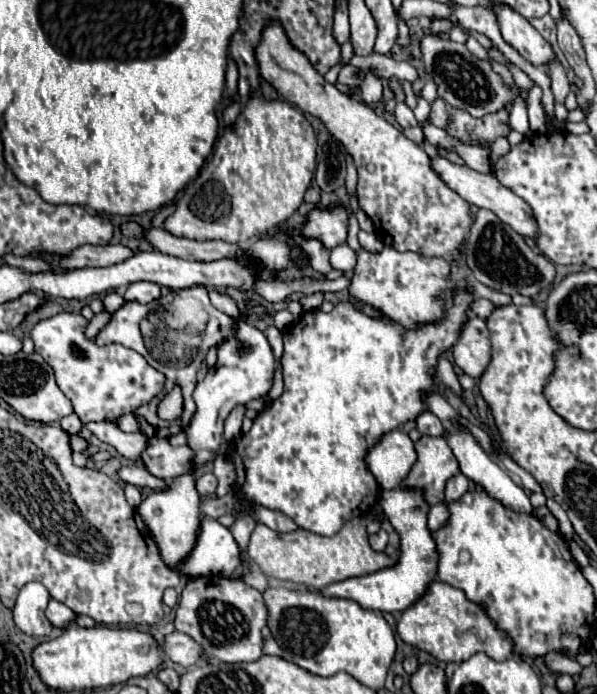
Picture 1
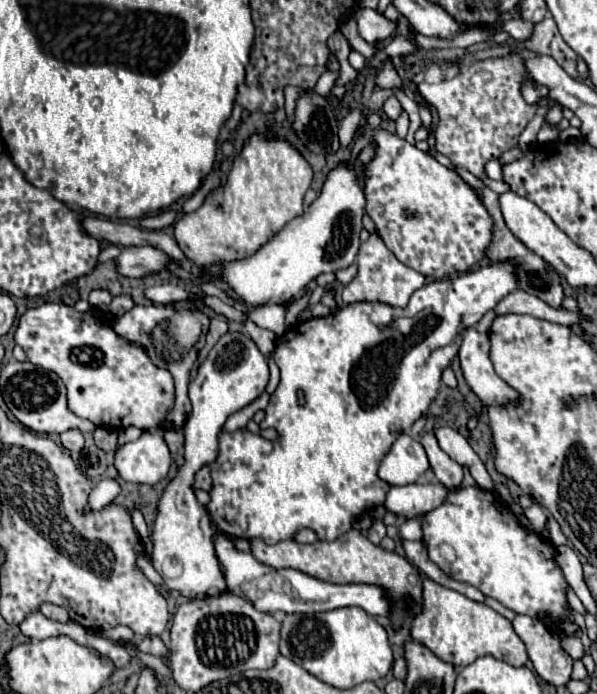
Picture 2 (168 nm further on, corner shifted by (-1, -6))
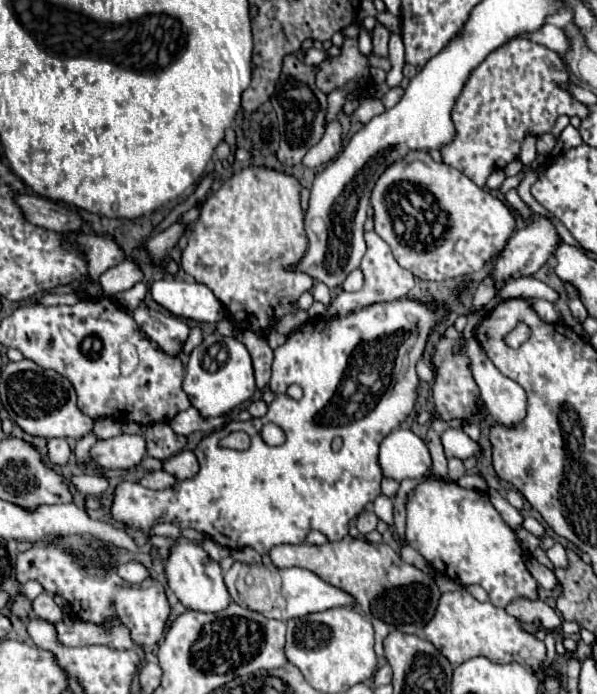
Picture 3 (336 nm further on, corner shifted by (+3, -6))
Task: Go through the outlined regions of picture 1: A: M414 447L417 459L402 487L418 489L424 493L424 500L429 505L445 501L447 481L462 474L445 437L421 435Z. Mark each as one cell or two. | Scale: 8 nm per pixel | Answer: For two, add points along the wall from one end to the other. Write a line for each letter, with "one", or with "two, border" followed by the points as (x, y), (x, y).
A: one

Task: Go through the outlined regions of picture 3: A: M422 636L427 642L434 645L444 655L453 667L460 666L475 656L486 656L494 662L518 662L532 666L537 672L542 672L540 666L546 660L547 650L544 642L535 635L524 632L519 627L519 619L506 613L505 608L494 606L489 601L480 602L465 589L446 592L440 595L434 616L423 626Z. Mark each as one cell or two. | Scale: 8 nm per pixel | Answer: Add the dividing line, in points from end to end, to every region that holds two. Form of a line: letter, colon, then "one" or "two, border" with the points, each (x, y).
A: one

